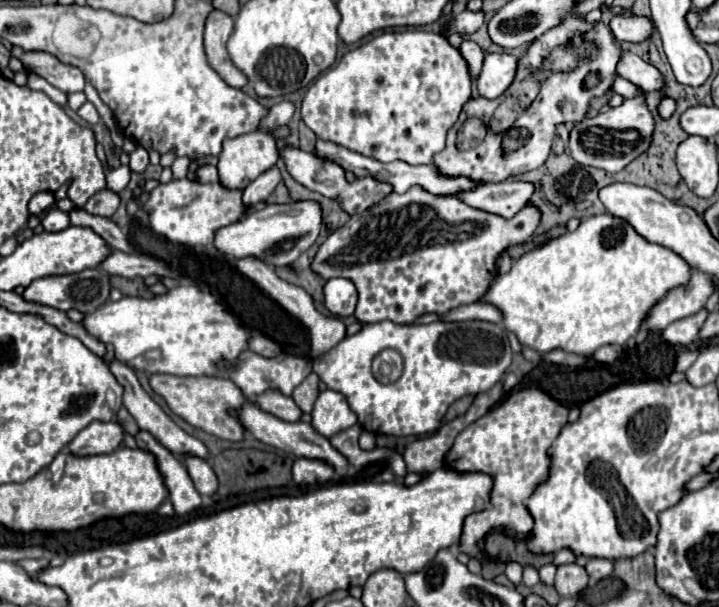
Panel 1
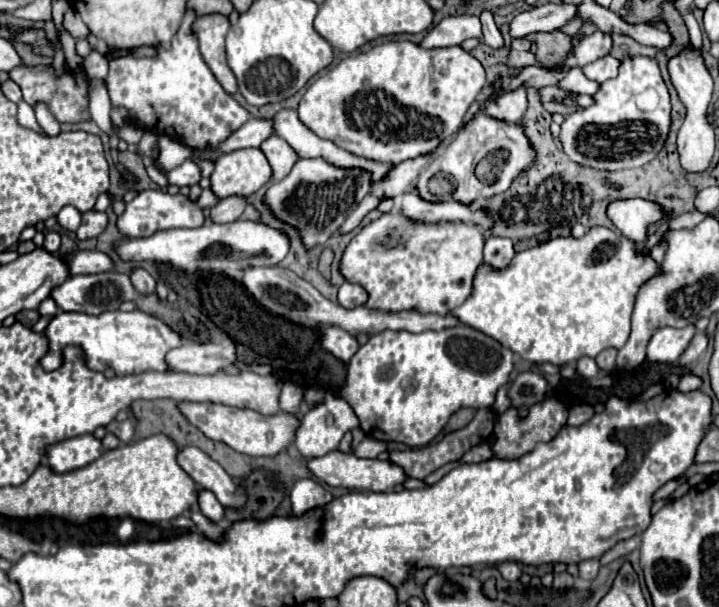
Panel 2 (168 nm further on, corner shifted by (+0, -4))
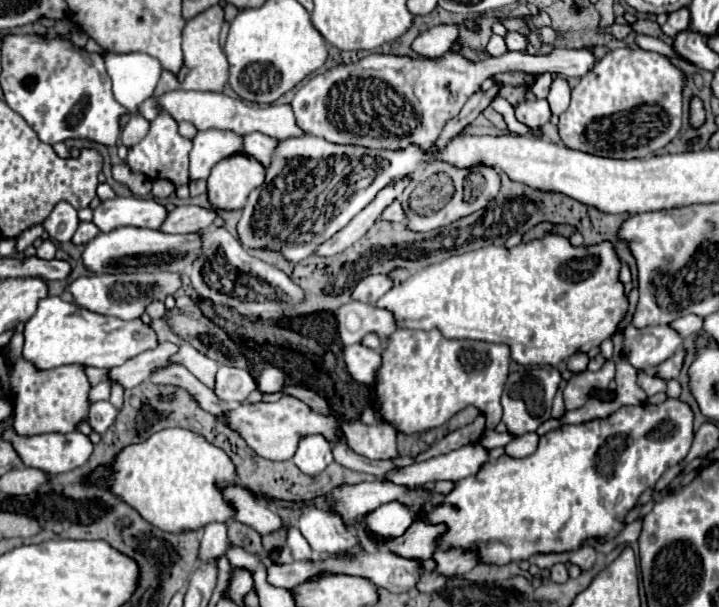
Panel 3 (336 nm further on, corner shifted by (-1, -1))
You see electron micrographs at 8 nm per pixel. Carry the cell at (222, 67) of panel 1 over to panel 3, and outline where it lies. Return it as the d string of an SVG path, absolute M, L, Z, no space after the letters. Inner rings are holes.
M211 6L205 12L197 14L185 24L183 30L183 54L185 54L185 66L189 74L185 76L185 82L181 82L183 90L211 90L211 92L221 92L223 86L227 84L227 58L219 46L219 36L223 28L223 8Z

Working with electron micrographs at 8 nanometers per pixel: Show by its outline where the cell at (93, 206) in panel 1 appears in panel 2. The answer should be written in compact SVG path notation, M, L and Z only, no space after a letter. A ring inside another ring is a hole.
M90 209L88 213L82 213L82 223L76 231L78 239L88 239L88 237L98 237L108 225L108 215L96 209Z

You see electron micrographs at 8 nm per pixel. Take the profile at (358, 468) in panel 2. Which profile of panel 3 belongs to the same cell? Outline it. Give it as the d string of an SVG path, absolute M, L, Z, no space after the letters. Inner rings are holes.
M475 442L449 454L431 458L427 462L417 462L413 466L393 470L385 476L385 480L403 486L421 486L437 480L457 482L461 478L477 474L485 462L489 462L489 450L485 450L481 444Z

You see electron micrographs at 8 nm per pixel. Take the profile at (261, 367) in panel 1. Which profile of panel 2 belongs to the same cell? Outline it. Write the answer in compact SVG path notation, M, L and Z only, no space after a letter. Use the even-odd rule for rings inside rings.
M212 341L206 343L186 343L178 349L172 349L166 355L168 367L170 371L184 371L184 373L192 373L192 375L208 375L208 373L218 373L220 369L224 369L224 373L240 373L236 361L236 347L234 345L216 345Z

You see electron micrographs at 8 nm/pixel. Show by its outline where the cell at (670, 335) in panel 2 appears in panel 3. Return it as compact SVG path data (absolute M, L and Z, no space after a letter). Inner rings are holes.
M627 326L623 330L621 358L643 372L651 372L683 344L681 336L669 326Z

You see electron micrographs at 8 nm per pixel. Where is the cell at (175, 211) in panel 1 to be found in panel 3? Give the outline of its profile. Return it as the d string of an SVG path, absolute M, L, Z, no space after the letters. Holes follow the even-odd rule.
M111 198L101 202L93 210L93 224L101 232L109 232L117 226L157 228L167 216L167 210L153 198Z

